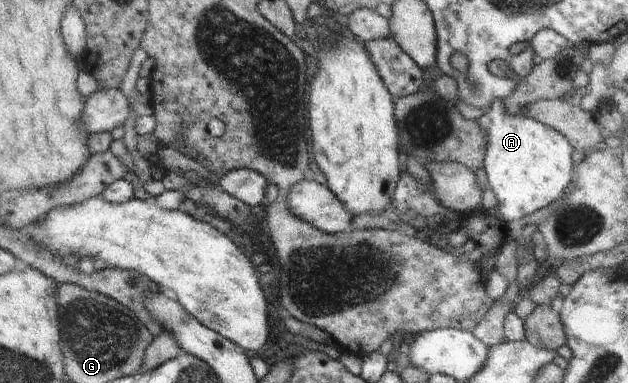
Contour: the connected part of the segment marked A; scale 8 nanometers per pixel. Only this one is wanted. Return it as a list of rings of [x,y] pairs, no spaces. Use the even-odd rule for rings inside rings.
[[[502,100],[494,101],[491,108],[477,119],[477,124],[485,132],[486,138],[483,157],[486,185],[494,191],[498,199],[497,213],[500,213],[506,222],[529,216],[564,195],[564,191],[574,180],[572,168],[575,161],[573,160],[572,144],[562,135],[562,132],[559,132],[554,126],[550,127],[524,115],[512,115],[505,108]]]

